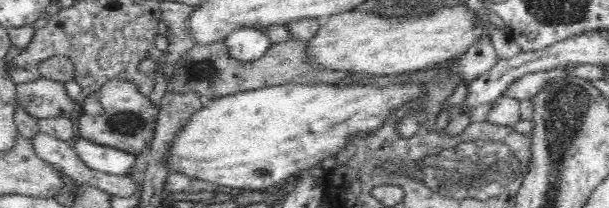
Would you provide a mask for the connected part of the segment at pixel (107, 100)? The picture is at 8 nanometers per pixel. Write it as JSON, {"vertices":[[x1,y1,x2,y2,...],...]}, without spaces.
{"vertices":[[108,80,96,93,104,114,90,116,85,112,78,118,78,134,86,140,105,147,112,147,122,152,138,153,146,142,155,136,155,126,160,114,159,106,154,105,149,96,139,92,139,87,128,80]]}

